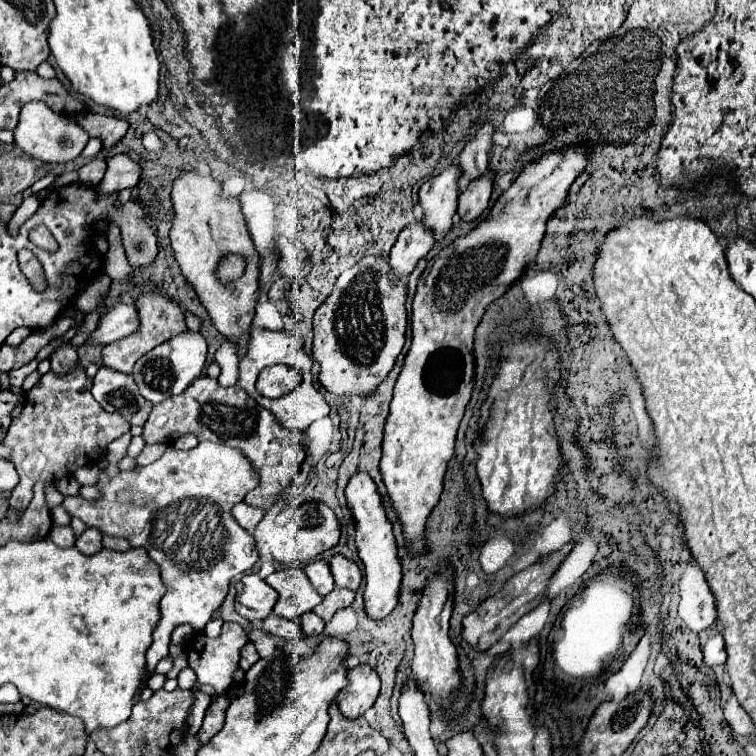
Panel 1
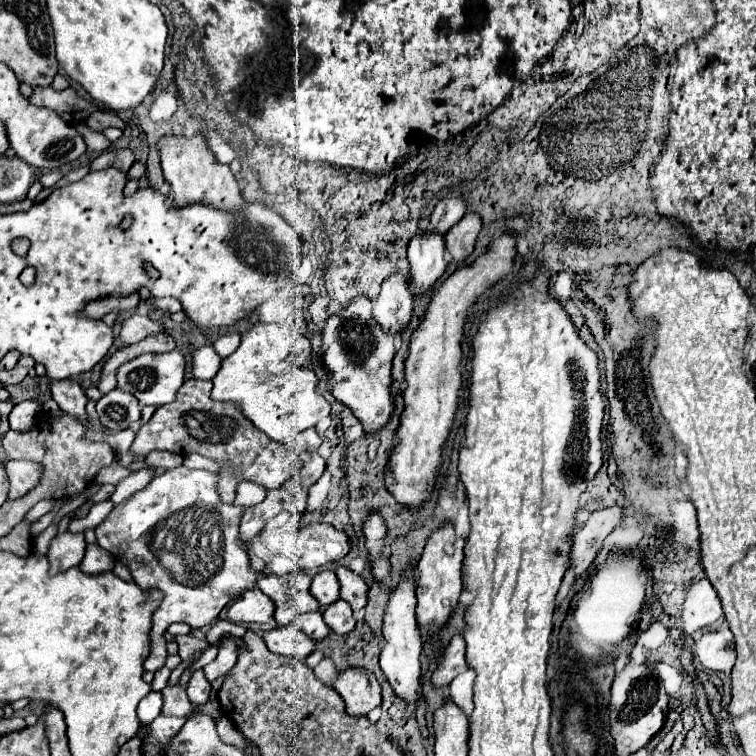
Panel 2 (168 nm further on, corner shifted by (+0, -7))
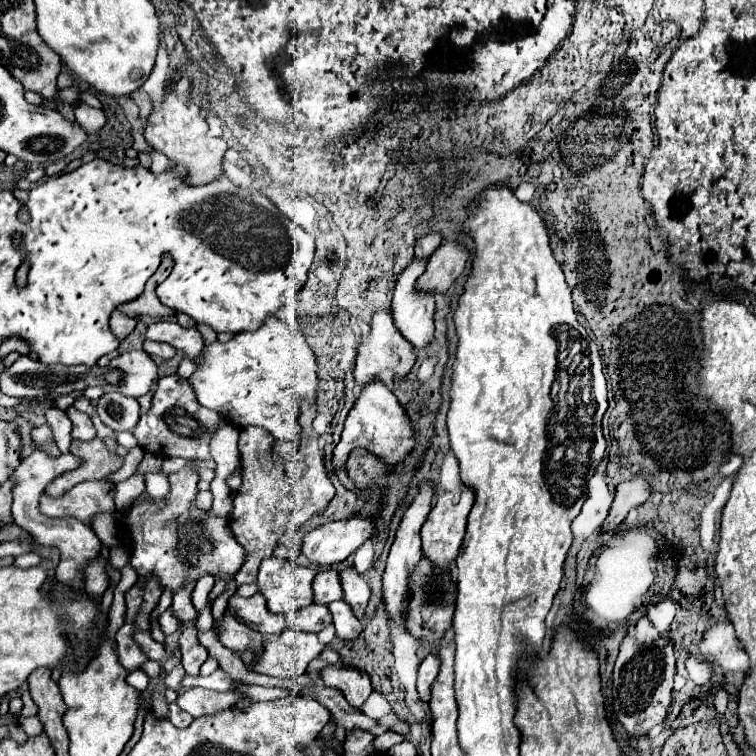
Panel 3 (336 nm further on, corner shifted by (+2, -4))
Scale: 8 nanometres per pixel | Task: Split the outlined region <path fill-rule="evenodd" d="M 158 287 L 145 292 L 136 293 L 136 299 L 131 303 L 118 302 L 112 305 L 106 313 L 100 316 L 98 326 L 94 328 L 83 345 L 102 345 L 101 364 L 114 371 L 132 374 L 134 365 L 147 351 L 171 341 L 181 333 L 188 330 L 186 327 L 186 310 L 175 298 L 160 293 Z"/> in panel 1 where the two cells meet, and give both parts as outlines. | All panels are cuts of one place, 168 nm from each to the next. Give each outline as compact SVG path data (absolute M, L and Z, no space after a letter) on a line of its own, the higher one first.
M158 287L145 292L136 293L136 299L131 299L133 307L136 308L139 320L139 328L137 332L131 333L122 339L105 345L102 349L101 364L114 371L120 371L126 374L132 374L134 365L140 357L143 357L147 351L154 349L154 347L161 345L166 341L171 341L172 338L177 337L181 333L188 330L186 327L186 310L183 305L175 298L168 297L166 293L160 293Z
M118 302L107 310L83 345L105 346L137 332L139 320L132 303Z

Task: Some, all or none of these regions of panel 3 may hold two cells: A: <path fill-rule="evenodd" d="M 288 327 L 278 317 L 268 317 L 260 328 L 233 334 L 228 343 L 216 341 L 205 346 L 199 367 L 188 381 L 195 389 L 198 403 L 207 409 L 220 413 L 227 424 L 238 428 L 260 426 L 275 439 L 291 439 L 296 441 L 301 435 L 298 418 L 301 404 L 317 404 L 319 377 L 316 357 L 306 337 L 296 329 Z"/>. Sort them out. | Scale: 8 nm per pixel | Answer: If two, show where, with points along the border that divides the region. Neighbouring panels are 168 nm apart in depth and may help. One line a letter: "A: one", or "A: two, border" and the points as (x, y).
A: one

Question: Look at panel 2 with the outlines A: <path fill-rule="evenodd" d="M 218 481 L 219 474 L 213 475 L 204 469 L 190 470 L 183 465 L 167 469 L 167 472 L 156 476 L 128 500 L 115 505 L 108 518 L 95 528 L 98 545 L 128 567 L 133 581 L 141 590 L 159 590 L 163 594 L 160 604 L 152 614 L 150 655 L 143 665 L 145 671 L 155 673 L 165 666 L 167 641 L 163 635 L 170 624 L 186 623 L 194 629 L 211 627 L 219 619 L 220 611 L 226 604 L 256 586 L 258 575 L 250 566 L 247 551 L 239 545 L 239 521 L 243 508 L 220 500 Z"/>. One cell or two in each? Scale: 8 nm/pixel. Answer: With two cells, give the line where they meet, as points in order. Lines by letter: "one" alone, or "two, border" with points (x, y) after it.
A: one

